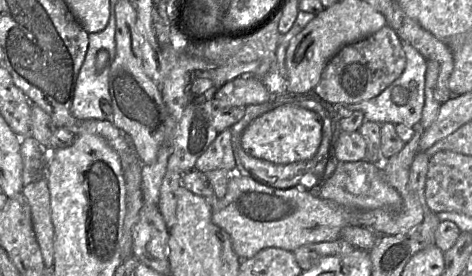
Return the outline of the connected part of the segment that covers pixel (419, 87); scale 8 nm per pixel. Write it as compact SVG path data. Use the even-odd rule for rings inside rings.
M402 41L402 47L406 55L406 65L402 74L385 90L372 99L355 104L335 105L343 106L349 111L362 111L364 119L379 124L390 122L414 127L420 122L425 102L425 76L427 60L407 41Z

